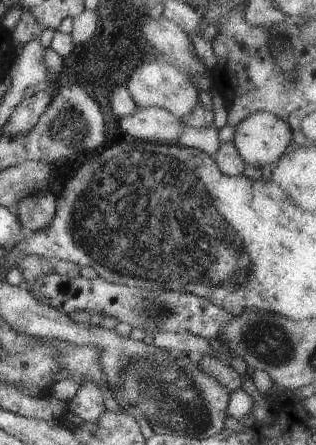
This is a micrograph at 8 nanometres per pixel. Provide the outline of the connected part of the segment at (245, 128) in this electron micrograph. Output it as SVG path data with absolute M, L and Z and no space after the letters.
M253 112L235 127L234 145L246 164L263 168L277 163L293 138L291 127L277 114Z

